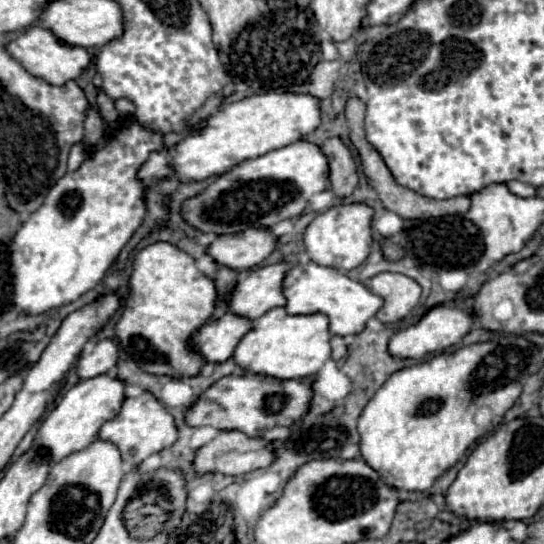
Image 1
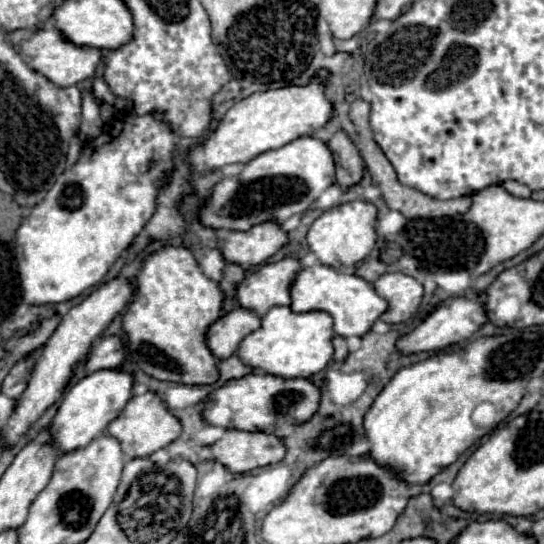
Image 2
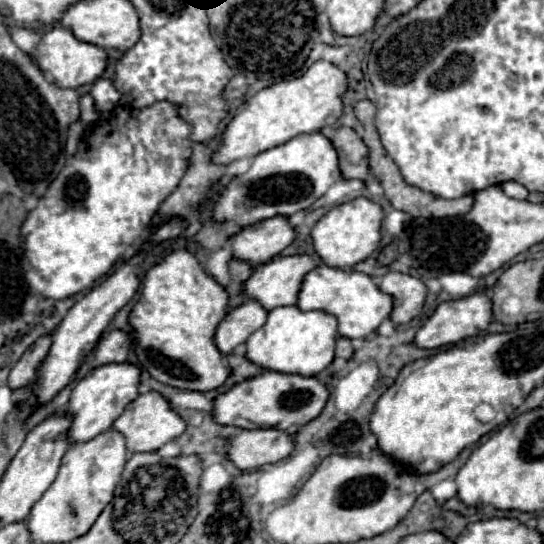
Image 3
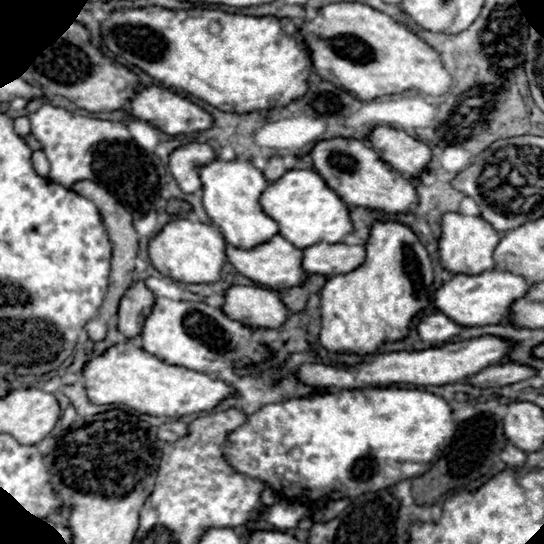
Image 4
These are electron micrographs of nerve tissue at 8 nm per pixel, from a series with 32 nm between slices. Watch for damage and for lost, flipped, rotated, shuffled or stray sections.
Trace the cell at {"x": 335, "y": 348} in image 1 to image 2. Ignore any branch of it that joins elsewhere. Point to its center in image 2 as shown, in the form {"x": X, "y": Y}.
{"x": 341, "y": 353}

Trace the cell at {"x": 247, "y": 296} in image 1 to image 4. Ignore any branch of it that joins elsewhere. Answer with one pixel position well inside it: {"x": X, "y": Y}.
{"x": 276, "y": 263}

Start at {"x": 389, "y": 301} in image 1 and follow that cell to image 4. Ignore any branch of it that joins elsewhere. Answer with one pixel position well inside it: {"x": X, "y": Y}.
{"x": 186, "y": 160}

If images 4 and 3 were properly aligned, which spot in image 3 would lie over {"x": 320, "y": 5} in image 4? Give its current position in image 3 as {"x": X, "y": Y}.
{"x": 420, "y": 499}

